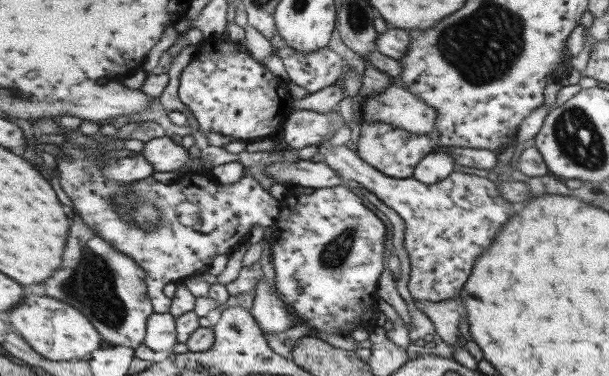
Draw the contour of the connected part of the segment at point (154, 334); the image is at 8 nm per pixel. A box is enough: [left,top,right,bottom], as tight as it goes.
[143,313,176,353]

